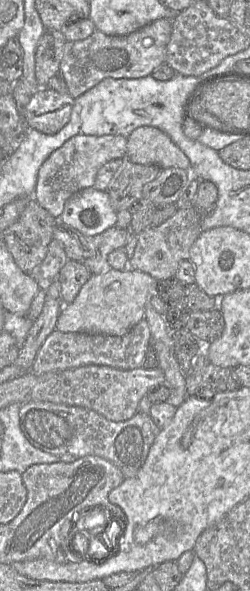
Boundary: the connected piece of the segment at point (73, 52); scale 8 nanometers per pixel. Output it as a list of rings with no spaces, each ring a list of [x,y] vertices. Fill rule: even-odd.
[[[163,18],[128,35],[110,36],[95,30],[84,40],[66,41],[59,72],[66,82],[67,93],[76,99],[106,78],[134,79],[151,75],[158,66],[165,63],[166,48],[171,36],[172,24],[173,18]]]

